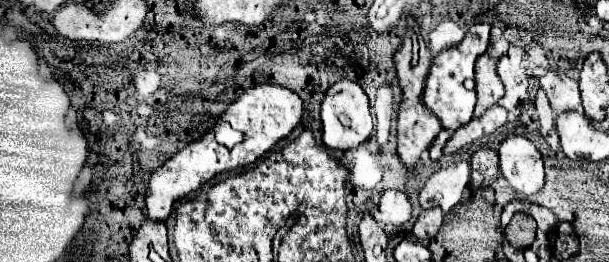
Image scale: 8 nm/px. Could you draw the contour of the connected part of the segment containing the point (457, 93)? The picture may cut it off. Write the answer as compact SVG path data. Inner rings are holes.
M473 24L467 32L467 36L463 38L461 44L449 48L449 50L443 50L437 58L433 58L433 66L431 66L431 72L427 76L427 84L425 84L425 92L423 92L423 102L425 106L441 120L443 128L439 132L439 136L435 138L433 146L429 148L429 154L431 154L431 160L437 162L441 158L441 150L445 146L445 142L453 136L453 132L457 128L461 128L463 124L467 124L471 118L473 118L473 108L475 108L475 92L473 90L467 90L463 86L463 82L467 78L473 78L475 76L475 62L477 58L487 50L487 44L489 44L489 30L491 26L489 24Z

